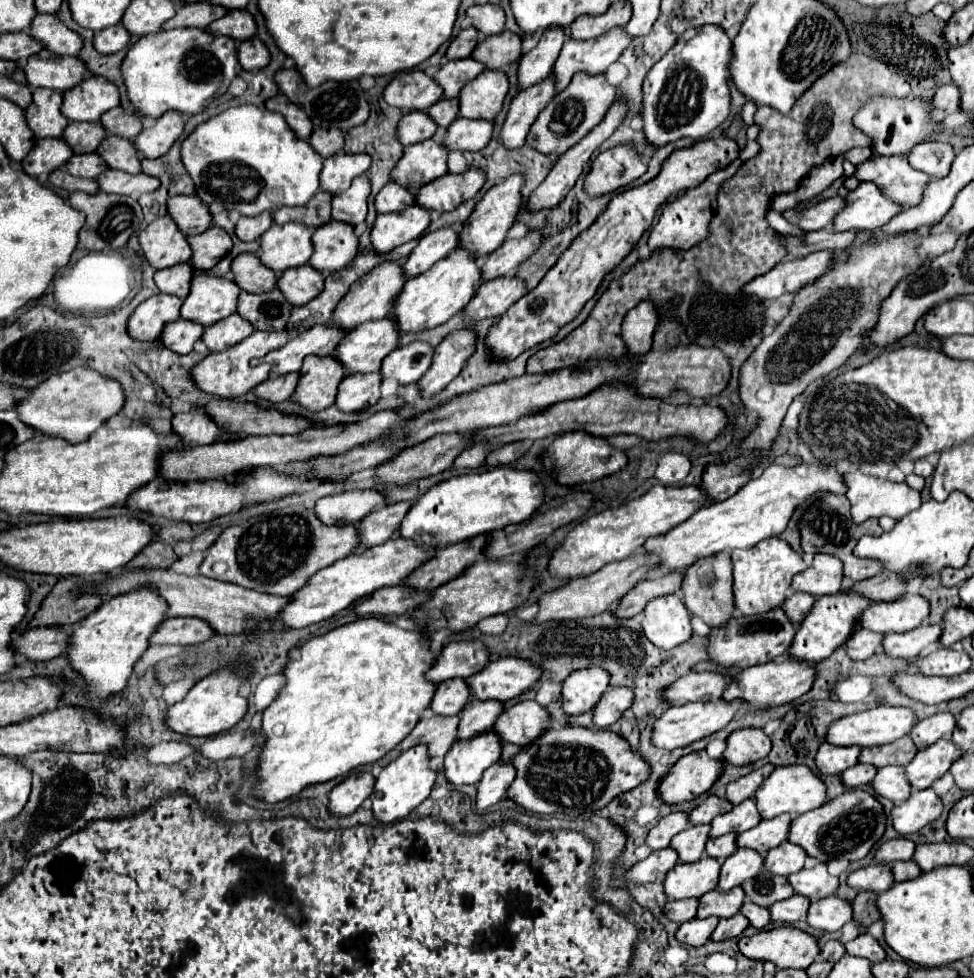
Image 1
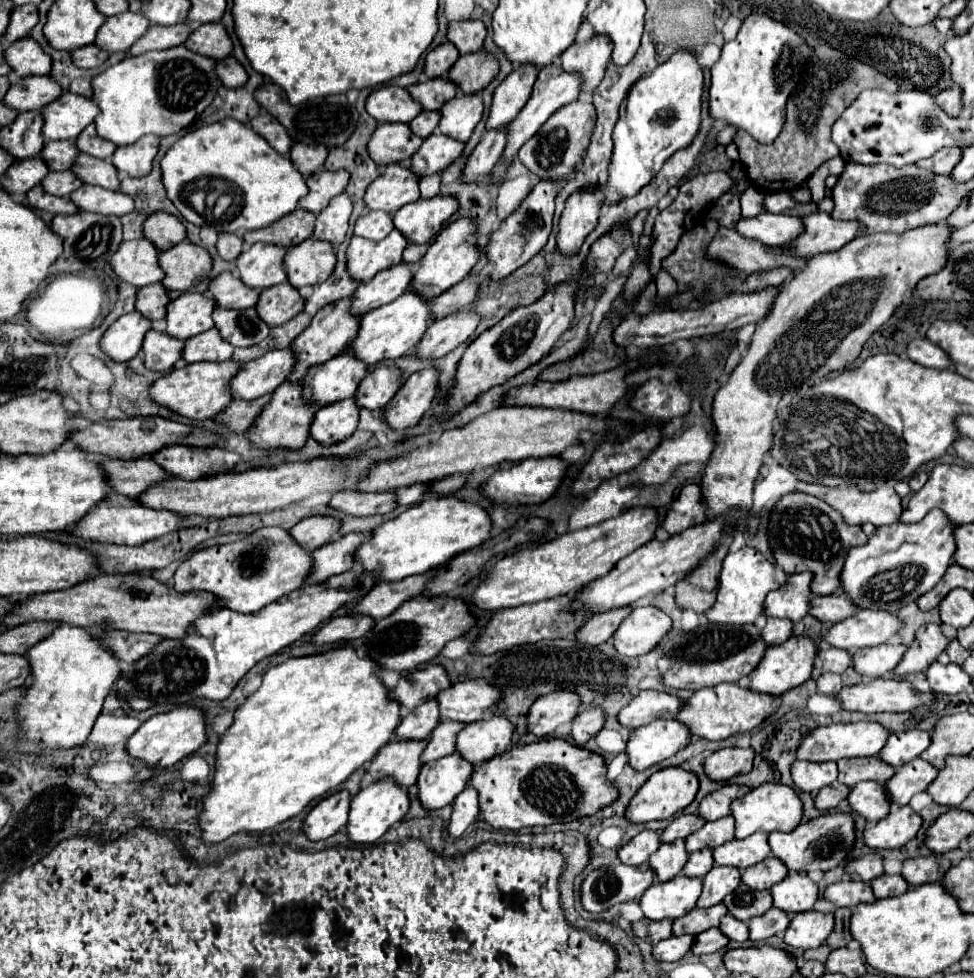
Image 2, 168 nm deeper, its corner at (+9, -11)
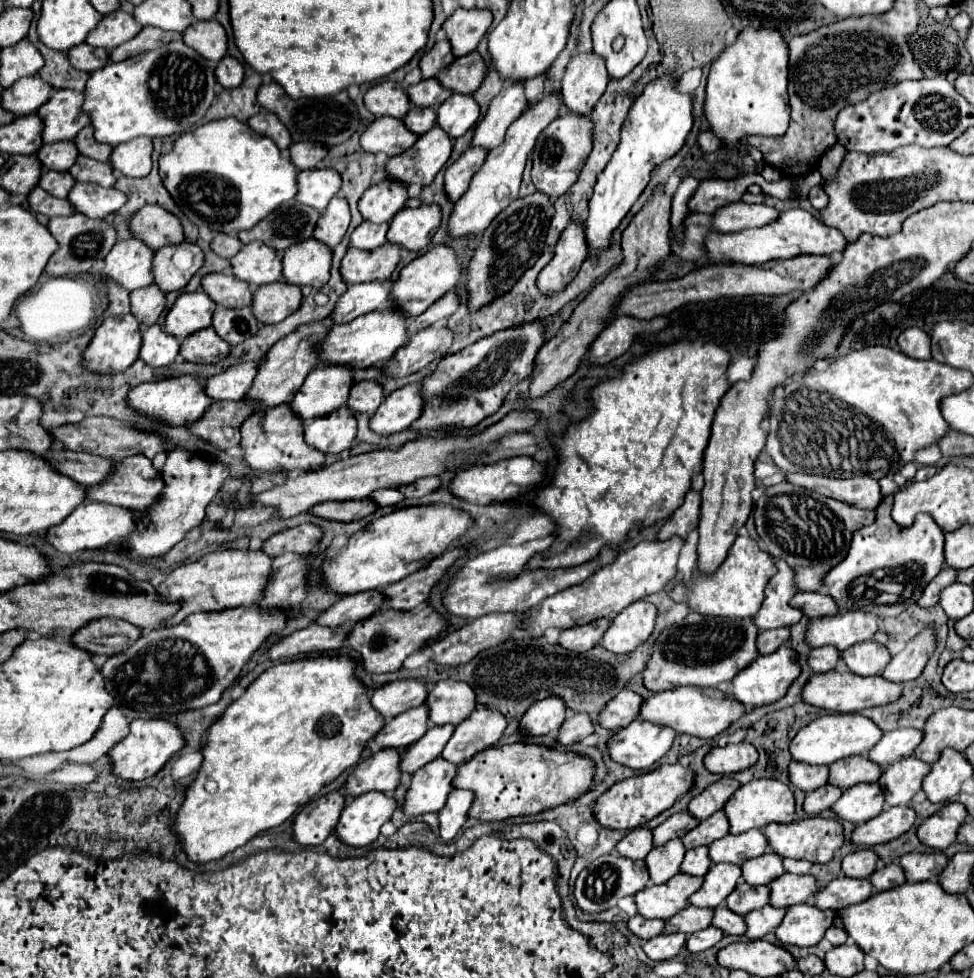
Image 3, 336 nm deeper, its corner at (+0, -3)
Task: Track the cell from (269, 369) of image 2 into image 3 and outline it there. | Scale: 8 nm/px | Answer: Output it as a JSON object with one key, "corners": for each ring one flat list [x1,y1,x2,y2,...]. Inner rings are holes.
{"corners":[[252,361,252,363,236,363,232,367,228,367,226,371,222,371,220,375,208,377,206,379,206,393,212,399,242,399,248,395,254,377,256,377,256,367,260,365,260,361]]}

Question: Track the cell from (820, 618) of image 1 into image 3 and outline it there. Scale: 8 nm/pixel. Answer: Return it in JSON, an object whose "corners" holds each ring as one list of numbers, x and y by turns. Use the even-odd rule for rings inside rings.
{"corners":[[788,645,778,647,774,653,768,655,760,655,754,663,750,663,744,671,740,671,734,681,732,681,732,689,726,691,728,697,734,697,738,701,742,701,744,705,752,705,752,707,762,707,768,703,774,703,778,699,782,699,788,691,788,687,796,681,796,677,800,675,800,663,798,663,798,653]]}

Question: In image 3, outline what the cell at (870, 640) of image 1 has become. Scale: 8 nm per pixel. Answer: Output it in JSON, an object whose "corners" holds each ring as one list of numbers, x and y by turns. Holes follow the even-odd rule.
{"corners":[[836,647,812,649,812,653,808,655,808,663,814,669,814,673,832,671,840,663,840,651,836,651]]}

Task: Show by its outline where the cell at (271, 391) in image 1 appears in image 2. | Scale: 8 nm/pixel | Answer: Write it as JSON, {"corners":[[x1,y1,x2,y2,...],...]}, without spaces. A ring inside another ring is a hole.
{"corners":[[263,395,253,401,231,401,219,415,215,415,215,421,241,435,253,425,255,417,259,415,259,411,265,407,269,399,271,399,269,395]]}

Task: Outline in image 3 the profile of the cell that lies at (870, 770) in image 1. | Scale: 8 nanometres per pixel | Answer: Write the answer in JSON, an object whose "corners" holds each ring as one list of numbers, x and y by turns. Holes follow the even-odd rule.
{"corners":[[826,783,824,787,818,787,816,791,806,795,804,811,808,815,818,815,824,809,830,809,836,803,836,799,840,799,840,795,842,795,842,791,838,787,832,787,830,783]]}

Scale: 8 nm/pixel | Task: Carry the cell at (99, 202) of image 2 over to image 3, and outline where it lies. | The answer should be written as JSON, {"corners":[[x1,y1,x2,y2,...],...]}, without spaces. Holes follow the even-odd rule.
{"corners":[[76,183,68,195,70,203,76,207,76,211,88,215,88,217,106,217,128,201,128,197,122,191,100,187,98,183]]}

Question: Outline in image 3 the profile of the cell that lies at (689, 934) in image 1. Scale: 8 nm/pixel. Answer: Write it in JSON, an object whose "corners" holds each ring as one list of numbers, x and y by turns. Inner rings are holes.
{"corners":[[658,935,644,943,644,953,652,961,666,961,676,957,686,943,686,935]]}

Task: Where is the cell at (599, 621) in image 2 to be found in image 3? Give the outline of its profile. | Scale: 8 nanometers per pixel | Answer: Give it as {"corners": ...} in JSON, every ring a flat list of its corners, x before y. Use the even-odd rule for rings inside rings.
{"corners":[[598,619,596,623,586,623,584,627,572,627,568,631,562,631,558,643,568,651,584,653,604,637,604,631,608,627,610,627,610,621,606,623,604,619]]}

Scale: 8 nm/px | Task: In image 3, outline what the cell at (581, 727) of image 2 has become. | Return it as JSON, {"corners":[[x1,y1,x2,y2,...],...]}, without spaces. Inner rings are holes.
{"corners":[[574,713,574,715,568,715,564,725,560,727,558,743,564,745,564,747,570,747,572,743,578,743,578,741,582,741,584,737,588,737,592,733,594,733,594,723,592,723,590,715]]}

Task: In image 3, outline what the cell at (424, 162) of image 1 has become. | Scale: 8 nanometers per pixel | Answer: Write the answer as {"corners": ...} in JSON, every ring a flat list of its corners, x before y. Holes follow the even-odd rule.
{"corners":[[384,179,366,189,358,207,366,221,388,223,408,201,408,187,396,179]]}

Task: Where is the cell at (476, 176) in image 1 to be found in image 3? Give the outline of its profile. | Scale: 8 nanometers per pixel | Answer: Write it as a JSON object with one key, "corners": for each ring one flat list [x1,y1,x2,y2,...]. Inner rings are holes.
{"corners":[[422,203,418,207,404,207,394,215,390,229,388,229,388,241,398,243,402,249,408,251,422,251,430,245,432,235,440,227,442,221,442,209,436,207,436,203]]}

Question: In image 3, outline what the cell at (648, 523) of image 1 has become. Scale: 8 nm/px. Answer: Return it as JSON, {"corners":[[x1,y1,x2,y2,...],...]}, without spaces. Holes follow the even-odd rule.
{"corners":[[548,535,544,539,534,539,534,541,526,541,522,545,510,547,510,545,502,545,494,551,488,553,480,553,478,557,470,559,460,573,450,581,450,587,444,593,444,605,448,607,450,613,460,615,460,617,468,617,468,619,476,619,482,617,486,613,508,613,508,611,518,611,524,613,530,607,538,607,548,595,556,595,576,583,586,581,590,575,596,573,596,569,608,565,610,561,614,561,614,557,620,553,620,549,612,551,608,547,608,551,604,551,604,555,600,555,600,559,592,559,592,563,584,563,580,567,560,567,560,569,532,569,528,567,530,559,538,553,542,553,546,547,552,547,552,543,556,541,556,535]]}

